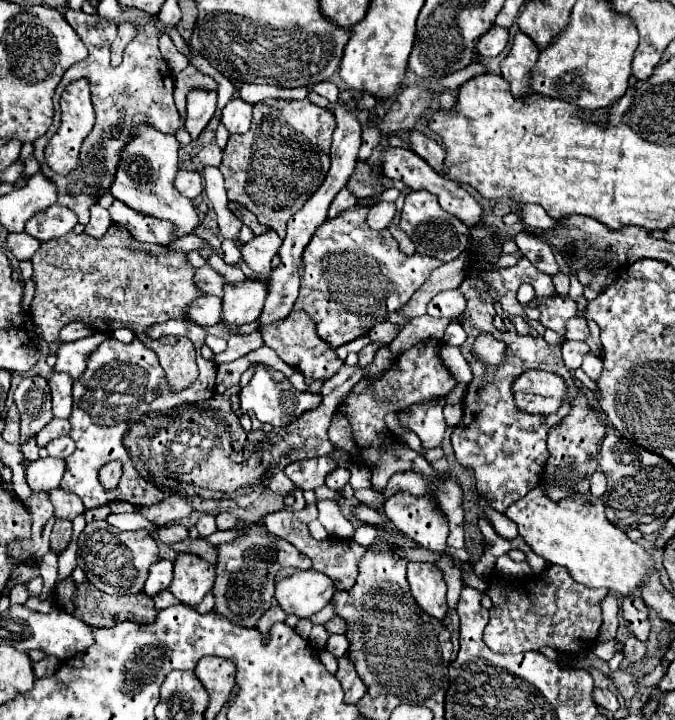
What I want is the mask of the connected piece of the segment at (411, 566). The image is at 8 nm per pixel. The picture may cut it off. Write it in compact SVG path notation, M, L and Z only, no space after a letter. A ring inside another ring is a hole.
M408 563L408 583L418 607L436 619L444 619L448 605L442 571L432 563Z

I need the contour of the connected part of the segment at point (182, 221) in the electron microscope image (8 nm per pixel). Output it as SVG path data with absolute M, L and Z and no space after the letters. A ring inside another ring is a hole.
M138 123L136 131L128 137L128 143L124 145L124 151L120 151L120 163L110 193L118 201L144 215L174 221L176 235L182 237L192 233L198 227L200 219L194 203L188 197L180 195L180 191L176 191L174 187L174 179L178 173L178 149L180 143L176 135L164 135L162 131L156 131L156 127L148 127L148 123Z

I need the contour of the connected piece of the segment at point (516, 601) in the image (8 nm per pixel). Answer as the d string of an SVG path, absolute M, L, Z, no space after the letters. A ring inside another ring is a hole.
M550 565L542 575L532 575L532 577L526 577L526 579L518 579L518 581L512 581L512 579L494 579L490 581L490 591L488 595L492 597L492 603L494 603L494 609L490 609L490 623L486 625L486 645L496 651L496 653L524 653L524 651L538 651L542 645L548 645L556 651L564 651L564 653L580 653L580 651L586 651L586 649L592 649L596 645L596 635L598 635L598 629L602 625L602 599L608 595L606 589L590 589L590 587L584 587L580 583L576 583L570 575L568 575L568 569L560 567L560 565Z

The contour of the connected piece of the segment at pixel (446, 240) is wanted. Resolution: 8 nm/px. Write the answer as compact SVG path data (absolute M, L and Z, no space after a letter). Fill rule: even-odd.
M412 191L406 197L402 219L400 219L400 229L412 239L418 253L436 257L440 261L452 261L468 247L468 235L470 235L468 227L460 219L442 211L438 199L428 191Z

